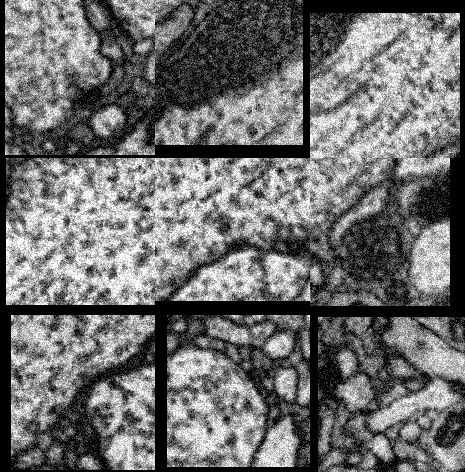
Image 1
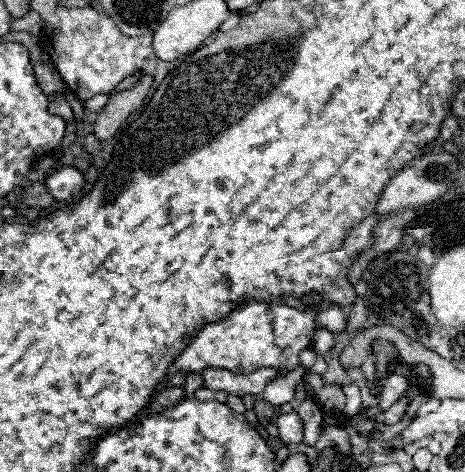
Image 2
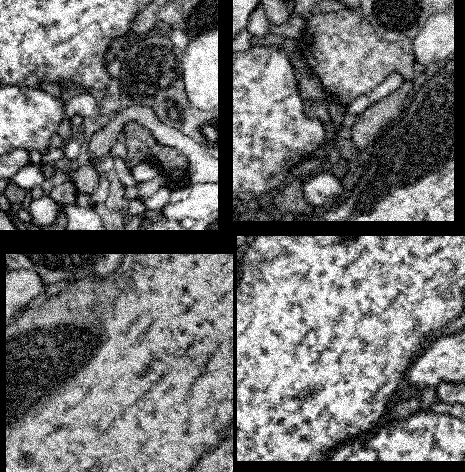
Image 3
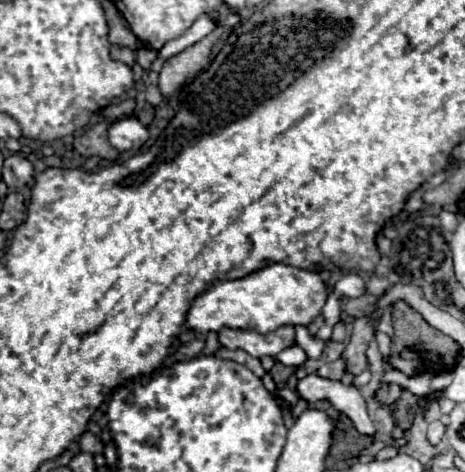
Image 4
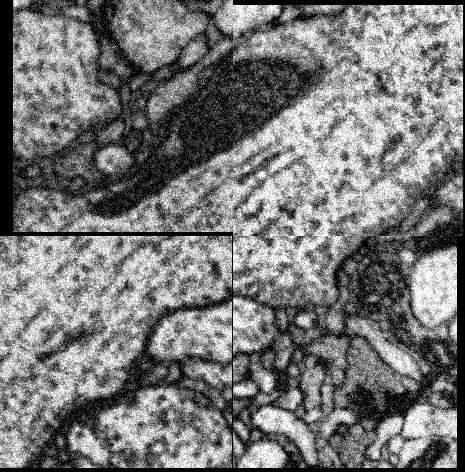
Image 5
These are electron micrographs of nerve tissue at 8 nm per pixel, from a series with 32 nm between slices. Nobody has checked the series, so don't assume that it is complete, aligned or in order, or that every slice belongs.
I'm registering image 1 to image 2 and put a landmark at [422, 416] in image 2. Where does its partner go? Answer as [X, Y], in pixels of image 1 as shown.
[415, 392]

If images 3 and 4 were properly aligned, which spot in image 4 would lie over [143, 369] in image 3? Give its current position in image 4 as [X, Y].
[399, 54]

